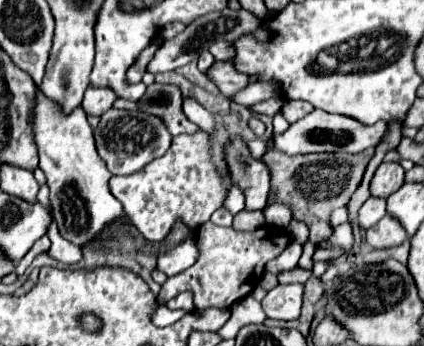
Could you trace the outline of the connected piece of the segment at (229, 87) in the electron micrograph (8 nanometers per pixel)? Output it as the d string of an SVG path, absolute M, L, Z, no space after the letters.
M216 61L206 75L220 89L220 93L226 95L226 97L238 93L240 89L244 89L248 85L248 77L240 75L234 69L232 61L226 61L226 63L224 61Z

